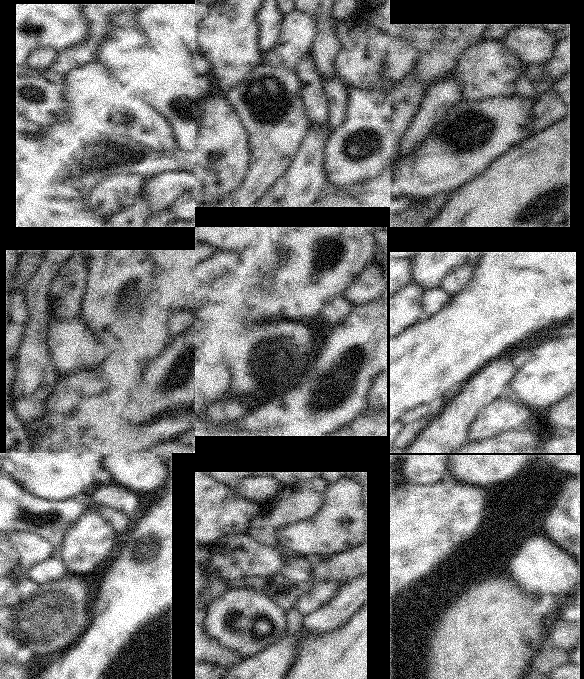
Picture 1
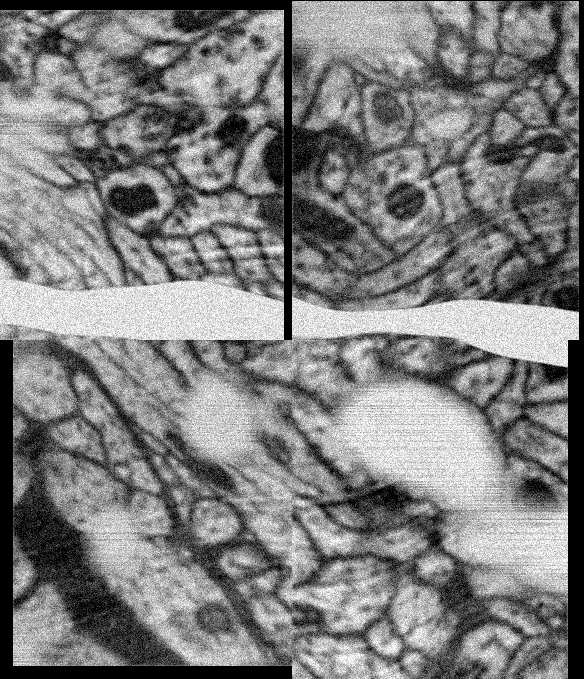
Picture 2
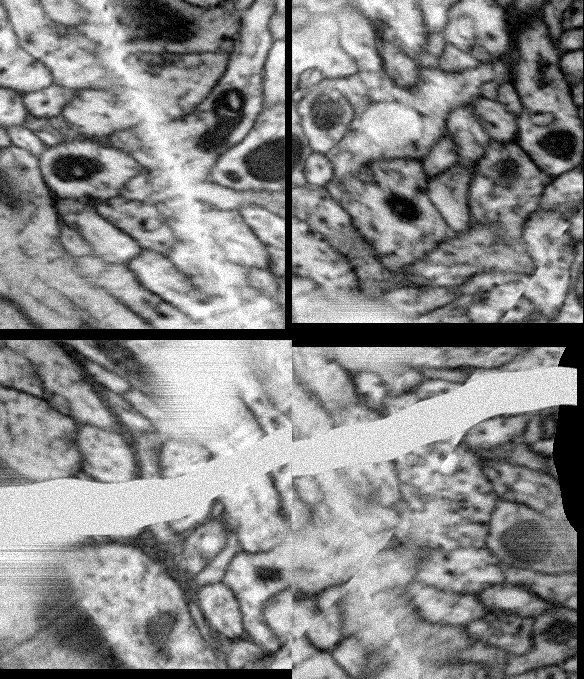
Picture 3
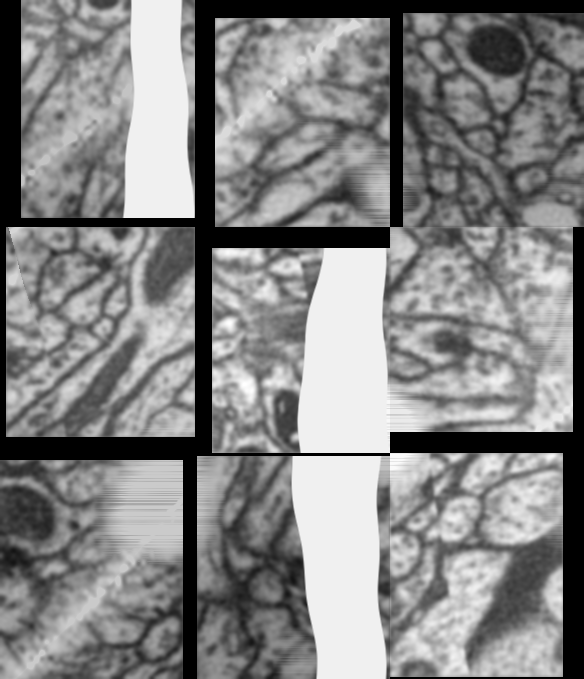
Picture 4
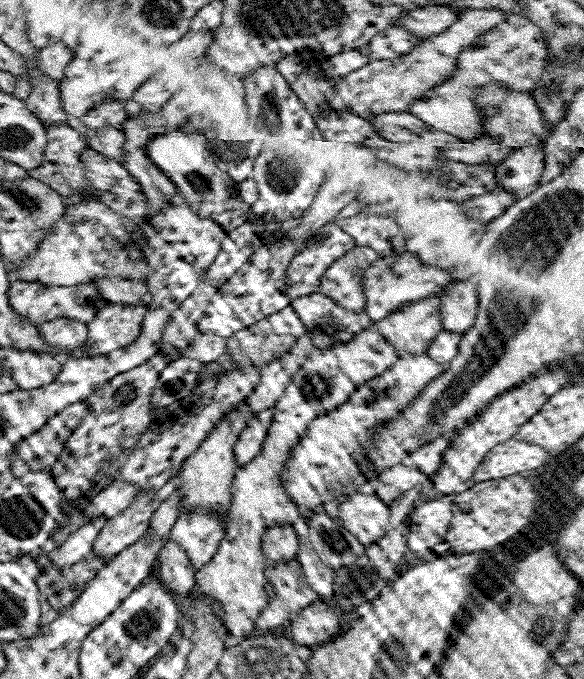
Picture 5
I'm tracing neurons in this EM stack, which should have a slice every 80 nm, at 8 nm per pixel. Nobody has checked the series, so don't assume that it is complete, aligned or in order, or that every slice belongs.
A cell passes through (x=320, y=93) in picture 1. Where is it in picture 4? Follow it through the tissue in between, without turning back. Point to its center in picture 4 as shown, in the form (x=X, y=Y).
(x=476, y=195)

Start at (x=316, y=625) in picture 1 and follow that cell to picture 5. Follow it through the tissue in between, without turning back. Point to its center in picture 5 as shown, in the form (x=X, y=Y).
(x=514, y=119)

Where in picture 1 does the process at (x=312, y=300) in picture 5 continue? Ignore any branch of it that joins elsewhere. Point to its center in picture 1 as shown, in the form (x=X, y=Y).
(x=531, y=43)

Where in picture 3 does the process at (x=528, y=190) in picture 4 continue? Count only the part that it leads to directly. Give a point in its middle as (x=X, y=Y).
(x=399, y=69)

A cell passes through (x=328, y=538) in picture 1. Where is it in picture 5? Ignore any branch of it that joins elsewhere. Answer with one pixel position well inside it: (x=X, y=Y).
(x=515, y=53)

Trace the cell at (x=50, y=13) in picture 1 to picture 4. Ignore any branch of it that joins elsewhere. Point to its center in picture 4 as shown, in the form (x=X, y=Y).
(x=232, y=376)

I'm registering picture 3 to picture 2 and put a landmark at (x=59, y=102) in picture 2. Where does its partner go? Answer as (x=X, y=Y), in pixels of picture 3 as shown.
(x=23, y=62)

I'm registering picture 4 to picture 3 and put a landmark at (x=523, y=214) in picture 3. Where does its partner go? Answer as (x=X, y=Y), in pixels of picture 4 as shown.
(x=416, y=241)

